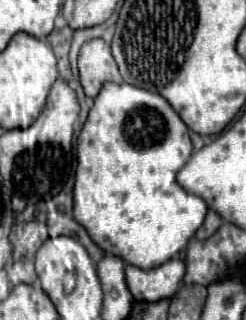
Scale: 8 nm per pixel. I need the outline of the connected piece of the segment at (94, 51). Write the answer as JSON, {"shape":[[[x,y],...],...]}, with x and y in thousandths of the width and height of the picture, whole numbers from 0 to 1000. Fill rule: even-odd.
{"shape":[[[419,122],[354,128],[329,147],[321,172],[321,241],[346,278],[346,297],[386,309],[419,272],[419,259],[492,259],[492,228],[459,191],[451,147]]]}

